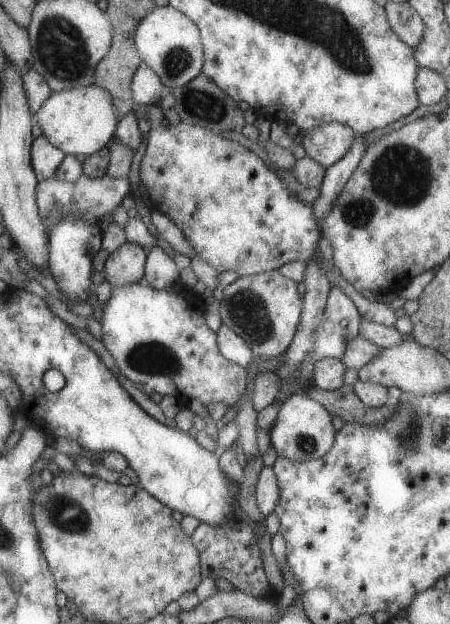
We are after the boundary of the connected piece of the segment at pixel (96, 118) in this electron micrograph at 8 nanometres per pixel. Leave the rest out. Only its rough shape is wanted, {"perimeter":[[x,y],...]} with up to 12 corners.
{"perimeter":[[94,83],[52,92],[33,120],[51,145],[86,157],[119,121]]}

